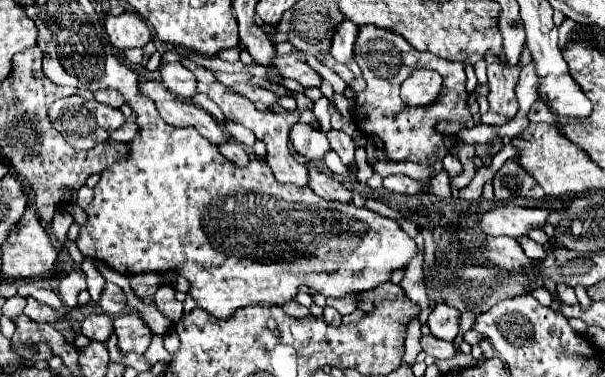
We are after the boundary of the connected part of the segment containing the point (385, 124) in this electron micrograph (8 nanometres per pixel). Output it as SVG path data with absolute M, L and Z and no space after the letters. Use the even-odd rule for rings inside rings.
M364 24L358 28L354 60L366 80L366 88L356 94L354 102L354 118L358 130L366 136L378 136L390 162L418 162L424 166L434 166L438 160L442 160L448 154L448 148L444 146L444 134L436 130L436 124L442 120L466 122L472 118L472 112L468 110L464 64L436 58L430 52L418 52L406 40L402 40L400 34L372 24ZM418 68L436 70L444 78L444 82L440 96L432 104L412 108L400 100L400 86Z

